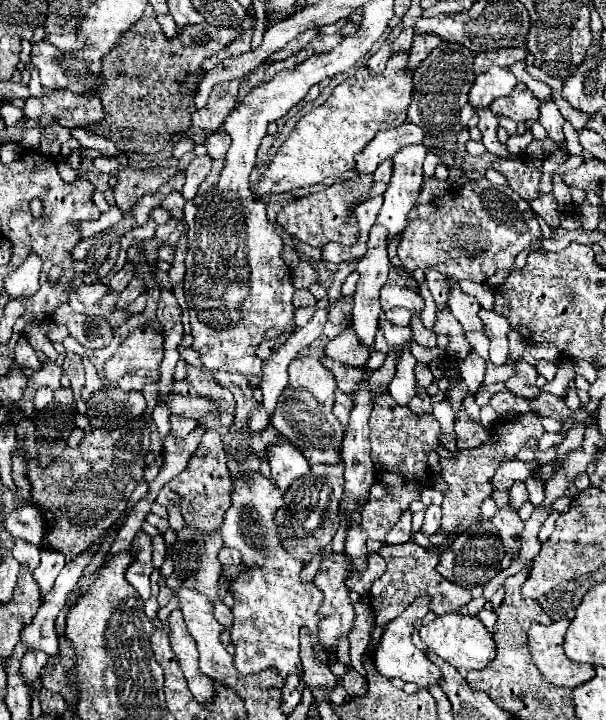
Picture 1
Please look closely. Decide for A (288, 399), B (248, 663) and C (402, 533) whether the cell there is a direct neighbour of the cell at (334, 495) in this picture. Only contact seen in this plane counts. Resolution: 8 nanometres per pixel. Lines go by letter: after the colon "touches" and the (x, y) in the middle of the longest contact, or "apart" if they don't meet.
A: touches (325, 464)
B: touches (279, 535)
C: apart

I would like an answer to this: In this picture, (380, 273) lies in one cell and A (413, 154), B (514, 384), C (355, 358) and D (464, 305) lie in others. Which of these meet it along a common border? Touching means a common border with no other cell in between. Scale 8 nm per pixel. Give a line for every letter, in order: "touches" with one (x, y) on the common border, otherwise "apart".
A: touches (384, 227)
B: apart
C: touches (359, 339)
D: apart

